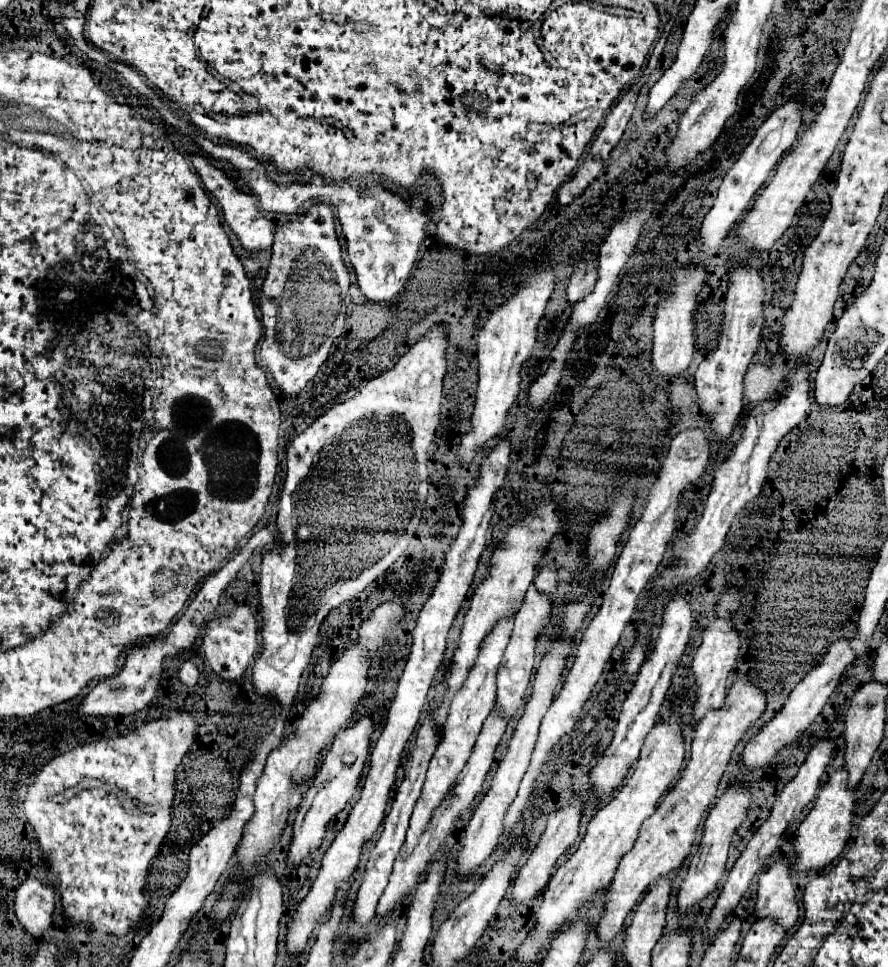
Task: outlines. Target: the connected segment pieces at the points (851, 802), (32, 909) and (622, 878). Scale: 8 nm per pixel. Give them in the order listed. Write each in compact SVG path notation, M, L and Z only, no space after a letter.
M845 768L835 770L835 774L821 788L821 792L815 800L815 806L811 808L807 818L801 822L801 826L793 838L797 870L823 868L841 856L847 840L851 838L853 826L855 826L855 816L853 816L855 804L857 804L857 796L855 796L855 790L849 786L847 770Z
M27 876L27 880L17 888L15 896L15 916L19 924L31 934L41 936L53 918L55 912L55 890L47 886L43 880L35 876Z
M739 676L727 690L725 704L717 710L707 712L707 716L699 720L695 728L691 758L687 762L687 768L681 774L681 780L665 794L655 814L643 822L639 840L617 866L615 880L605 894L607 902L605 902L603 918L597 924L597 936L601 946L611 944L611 940L619 934L627 914L633 912L635 904L641 900L649 882L655 882L667 872L671 872L673 868L679 868L679 864L687 858L687 854L695 844L697 826L703 822L709 804L715 800L719 780L725 772L725 766L731 760L735 746L741 742L745 732L761 718L765 708L767 708L767 694L761 688L757 688L753 682L749 682L747 676Z

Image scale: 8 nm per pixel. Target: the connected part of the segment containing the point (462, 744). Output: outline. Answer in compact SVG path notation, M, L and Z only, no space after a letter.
M513 616L503 618L497 624L497 628L493 628L487 634L487 638L481 644L479 656L477 656L473 668L467 674L467 680L463 682L463 686L459 688L459 692L451 700L451 708L449 708L449 716L447 716L443 740L441 740L435 756L431 758L431 764L429 764L429 770L427 770L427 780L423 784L421 798L417 800L417 806L413 810L413 816L411 816L411 826L409 826L409 832L407 832L407 840L403 844L403 850L405 852L411 852L413 846L419 842L419 836L425 832L427 822L429 822L433 810L449 794L453 780L457 778L457 774L461 772L461 768L465 766L465 762L467 762L467 758L469 758L469 754L473 750L473 744L475 744L475 740L477 740L477 736L481 732L483 720L489 716L489 712L491 712L491 708L495 704L495 688L497 688L497 678L495 676L497 676L497 668L501 664L503 652L505 652L505 648L509 644L511 632L513 632Z

